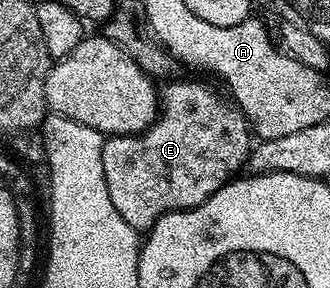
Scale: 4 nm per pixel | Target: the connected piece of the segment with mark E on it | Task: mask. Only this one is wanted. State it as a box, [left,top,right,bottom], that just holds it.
[103,78,251,232]

